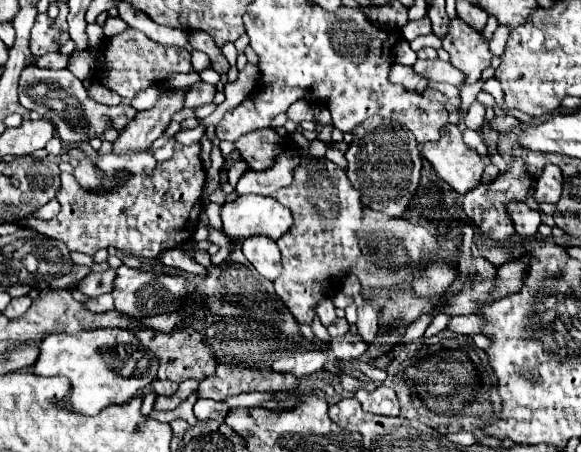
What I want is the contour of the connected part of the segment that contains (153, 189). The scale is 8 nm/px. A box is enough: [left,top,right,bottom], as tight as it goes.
[22,142,206,260]

